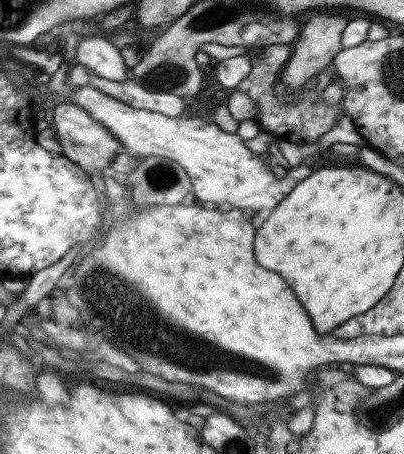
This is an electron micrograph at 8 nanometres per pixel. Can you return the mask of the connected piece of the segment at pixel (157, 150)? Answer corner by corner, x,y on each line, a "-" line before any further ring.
63,68
43,78
42,89
47,94
56,93
82,106
89,116
100,122
122,144
123,151
133,157
145,160
157,156
177,162
189,176
196,203
201,205
214,206
228,202
235,209
271,210
287,196
287,192
291,192
291,188
295,188
295,184
312,174
308,166
302,165
282,170
283,177
279,177
278,169
272,167
269,150
263,154
253,153
237,133
223,132
217,123
213,124
207,118
185,117
185,120
176,120
160,112
133,108
104,95
90,84
76,87
69,82
68,73

